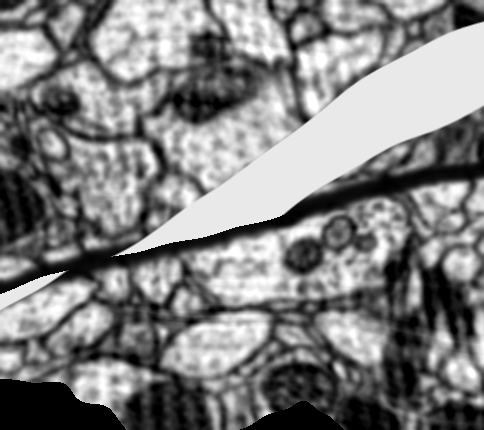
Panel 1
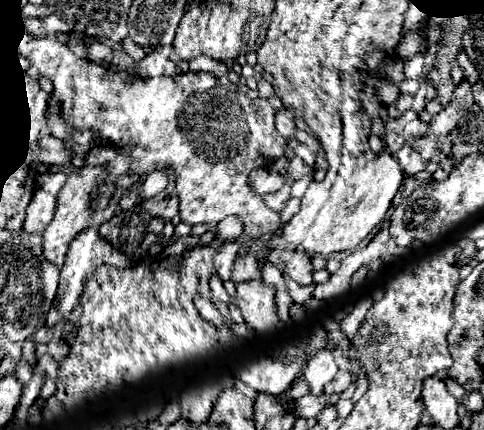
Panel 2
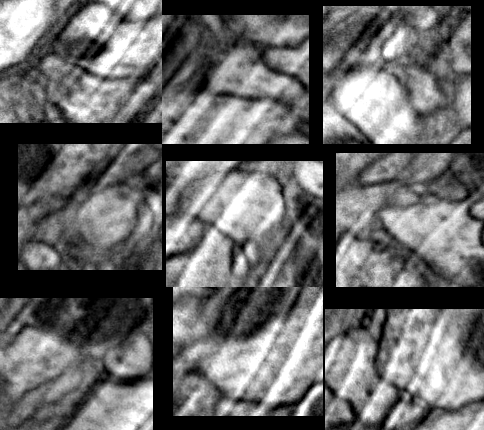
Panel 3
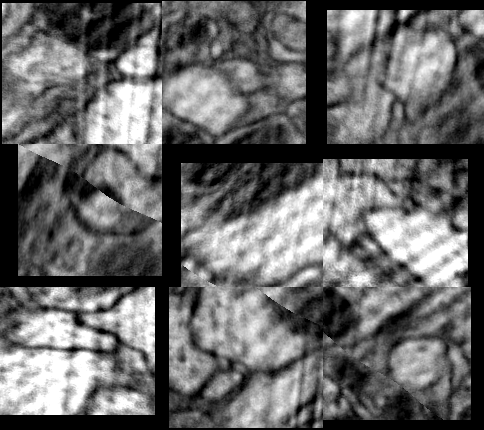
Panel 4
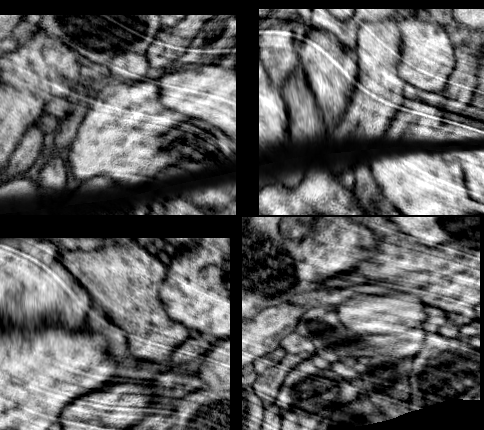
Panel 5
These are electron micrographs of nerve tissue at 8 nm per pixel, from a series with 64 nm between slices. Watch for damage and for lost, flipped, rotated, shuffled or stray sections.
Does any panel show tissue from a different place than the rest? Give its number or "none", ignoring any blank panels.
2

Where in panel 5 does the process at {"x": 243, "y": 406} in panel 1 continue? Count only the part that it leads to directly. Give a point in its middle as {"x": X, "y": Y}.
{"x": 266, "y": 386}

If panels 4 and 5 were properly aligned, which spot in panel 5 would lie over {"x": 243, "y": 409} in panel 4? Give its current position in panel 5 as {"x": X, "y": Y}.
{"x": 210, "y": 369}

